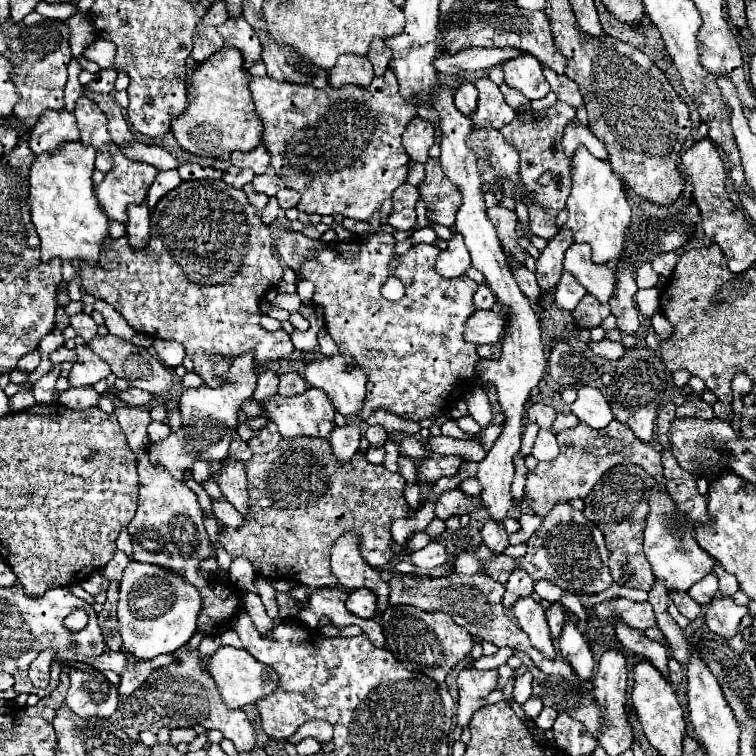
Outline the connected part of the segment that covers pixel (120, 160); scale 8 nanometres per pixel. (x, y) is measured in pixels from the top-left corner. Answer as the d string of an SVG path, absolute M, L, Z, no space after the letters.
M116 144L110 146L110 154L114 168L100 184L94 184L94 192L108 218L126 224L126 206L140 204L146 198L146 190L154 182L158 170L144 162L126 158Z

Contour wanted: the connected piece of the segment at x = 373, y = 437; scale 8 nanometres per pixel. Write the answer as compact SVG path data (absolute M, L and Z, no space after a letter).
M370 426L370 428L366 430L364 438L366 438L372 446L384 446L388 434L386 434L386 430L384 430L382 426Z

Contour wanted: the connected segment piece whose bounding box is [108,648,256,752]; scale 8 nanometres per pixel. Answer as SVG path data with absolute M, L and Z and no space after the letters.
M180 648L174 654L172 664L152 670L150 680L146 680L146 684L138 688L136 700L138 704L134 704L132 700L132 704L128 704L124 710L120 706L120 710L116 710L114 716L110 716L108 720L118 726L130 726L138 732L148 730L154 734L164 726L166 728L192 728L196 724L202 724L206 730L220 730L224 738L234 742L238 752L246 752L256 746L256 732L250 720L246 718L242 710L226 708L212 676L200 666L198 650Z

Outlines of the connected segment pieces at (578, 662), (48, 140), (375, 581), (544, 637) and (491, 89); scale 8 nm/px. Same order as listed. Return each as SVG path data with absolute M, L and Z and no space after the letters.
M568 618L564 620L564 628L562 628L558 642L560 642L562 658L566 662L570 662L570 666L574 668L578 678L580 680L592 680L594 660L592 660L590 644L574 620L568 620Z
M44 112L30 132L30 148L34 154L56 152L64 142L76 142L78 128L72 112Z
M344 532L332 546L332 572L348 590L354 586L364 586L376 592L380 612L388 606L390 586L380 578L380 572L370 568L362 558L360 538L354 532Z
M522 598L512 606L512 610L520 628L530 636L532 646L538 648L546 658L556 658L548 622L546 622L544 608L540 606L540 602L536 602L534 598Z
M480 78L476 82L476 88L480 92L480 98L478 98L478 108L472 114L474 124L490 122L492 128L500 130L502 126L512 122L516 112L506 104L500 88L490 78Z

